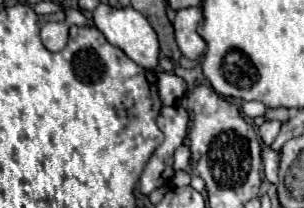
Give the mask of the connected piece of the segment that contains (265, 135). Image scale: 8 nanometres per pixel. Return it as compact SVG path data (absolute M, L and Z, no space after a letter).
M271 120L271 122L265 122L261 128L259 128L259 136L265 144L271 144L275 140L275 136L279 134L281 130L281 122L279 120Z

